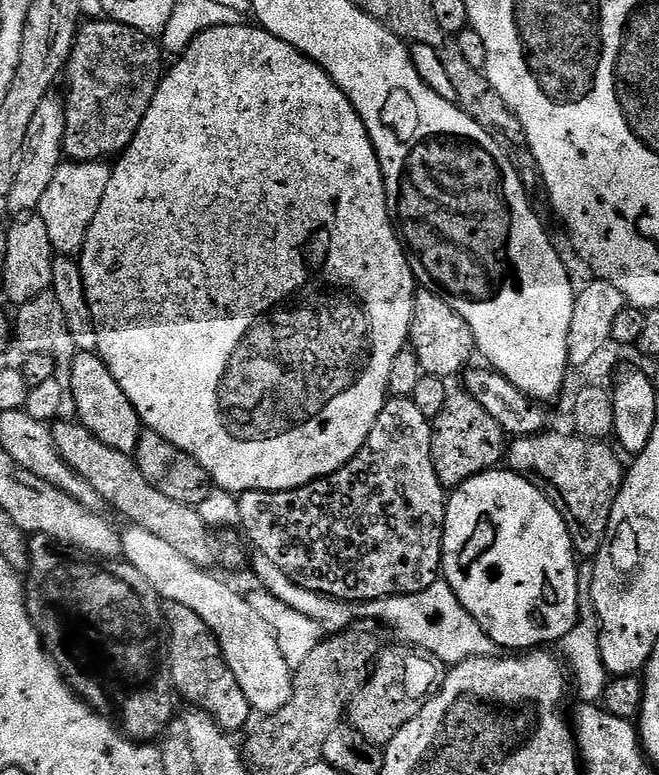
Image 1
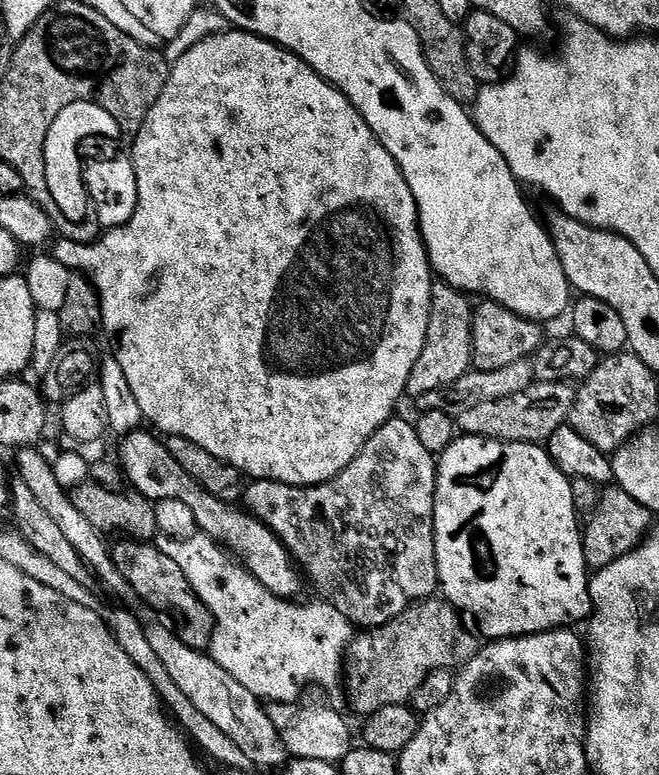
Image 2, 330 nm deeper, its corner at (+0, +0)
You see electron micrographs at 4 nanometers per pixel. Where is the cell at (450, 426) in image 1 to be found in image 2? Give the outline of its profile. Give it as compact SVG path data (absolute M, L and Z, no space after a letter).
M533 382L526 392L510 394L510 398L498 398L494 402L481 402L466 410L458 418L458 428L466 436L543 445L552 437L554 430L569 423L576 393L577 389L568 382Z

